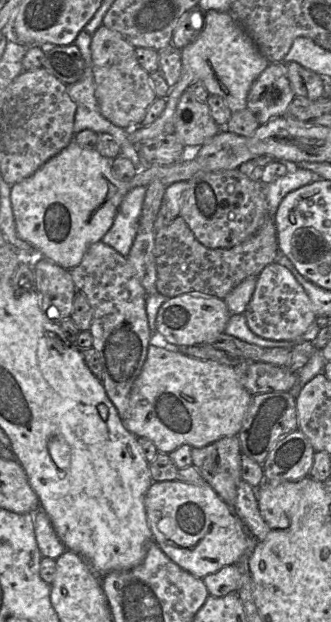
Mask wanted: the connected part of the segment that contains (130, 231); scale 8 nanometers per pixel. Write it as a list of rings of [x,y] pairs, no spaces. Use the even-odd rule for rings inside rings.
[[[137,186],[123,198],[111,228],[103,236],[103,243],[127,257],[135,239],[147,187]]]

